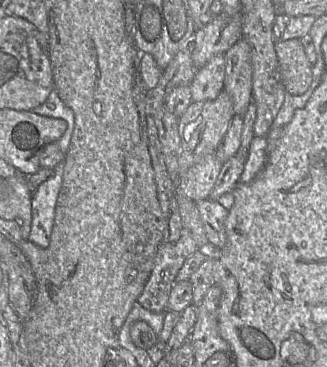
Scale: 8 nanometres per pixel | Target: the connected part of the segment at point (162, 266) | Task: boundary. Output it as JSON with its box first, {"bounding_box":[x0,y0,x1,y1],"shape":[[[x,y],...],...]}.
{"bounding_box":[138,228,197,313],"shape":[[[185,228],[177,242],[162,242],[150,277],[138,297],[140,305],[154,313],[166,312],[171,289],[179,270],[184,261],[197,250],[193,237]]]}

